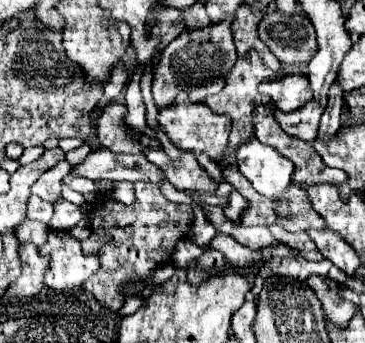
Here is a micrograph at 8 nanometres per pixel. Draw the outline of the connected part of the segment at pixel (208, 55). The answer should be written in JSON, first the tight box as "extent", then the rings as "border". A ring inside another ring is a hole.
{"extent":[152,18,238,110],"border":[[[224,18],[218,26],[207,26],[196,30],[184,30],[174,42],[168,44],[168,48],[162,52],[162,60],[154,70],[154,84],[152,94],[158,110],[164,110],[174,104],[178,92],[188,92],[191,102],[204,102],[210,95],[217,94],[224,87],[226,76],[230,74],[234,62],[238,60],[236,48],[232,42],[230,32],[232,18]],[[202,39],[198,44],[198,55],[192,51],[192,42]]]}

